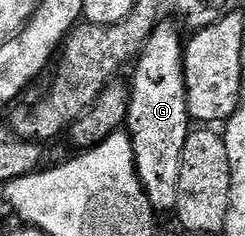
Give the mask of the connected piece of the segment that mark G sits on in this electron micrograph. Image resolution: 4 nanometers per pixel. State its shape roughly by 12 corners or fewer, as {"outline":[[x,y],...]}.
{"outline":[[158,21],[125,125],[153,208],[177,206],[191,129],[183,37]]}

